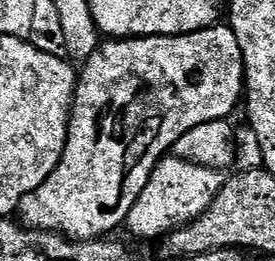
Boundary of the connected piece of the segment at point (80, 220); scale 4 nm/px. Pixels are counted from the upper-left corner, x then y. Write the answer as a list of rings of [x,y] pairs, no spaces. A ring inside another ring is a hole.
[[[226,23],[184,36],[111,38],[100,43],[95,53],[82,61],[77,76],[63,156],[44,183],[21,198],[18,219],[28,228],[57,232],[73,240],[94,240],[114,233],[111,231],[118,224],[126,225],[129,210],[145,190],[151,171],[174,149],[181,134],[205,122],[228,119],[244,96],[243,51],[237,46],[237,34]]]

